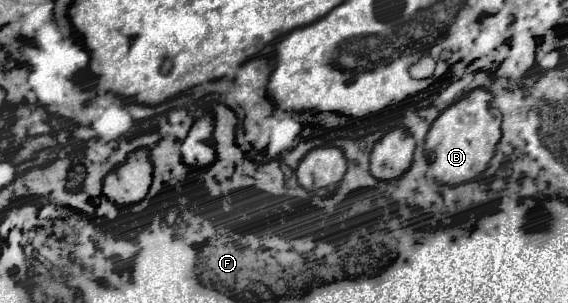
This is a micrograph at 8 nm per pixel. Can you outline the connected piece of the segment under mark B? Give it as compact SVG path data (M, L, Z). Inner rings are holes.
M477 88L473 92L469 92L465 98L461 98L459 102L455 102L453 106L449 106L431 126L431 130L427 132L427 140L425 140L425 150L431 156L431 174L435 178L435 182L439 184L447 184L447 186L457 186L457 184L465 184L473 178L477 178L489 164L489 160L495 154L495 146L501 140L501 112L493 106L493 96L491 92Z

